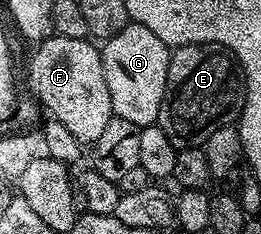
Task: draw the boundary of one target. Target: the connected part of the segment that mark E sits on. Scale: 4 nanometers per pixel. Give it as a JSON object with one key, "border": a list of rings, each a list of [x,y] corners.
{"border":[[[181,45],[170,53],[166,95],[156,124],[178,151],[202,147],[218,127],[239,122],[245,96],[244,71],[228,50],[214,45]]]}

